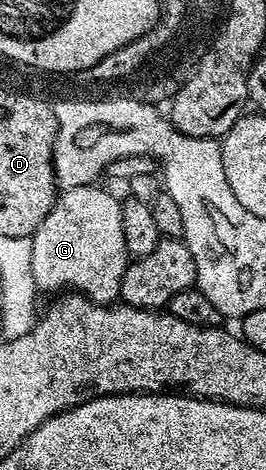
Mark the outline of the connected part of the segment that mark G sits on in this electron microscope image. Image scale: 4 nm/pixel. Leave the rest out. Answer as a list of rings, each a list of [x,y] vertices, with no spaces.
[[[99,185],[66,188],[30,240],[36,292],[63,293],[70,289],[104,305],[119,299],[121,277],[129,262],[121,229],[121,203]]]

